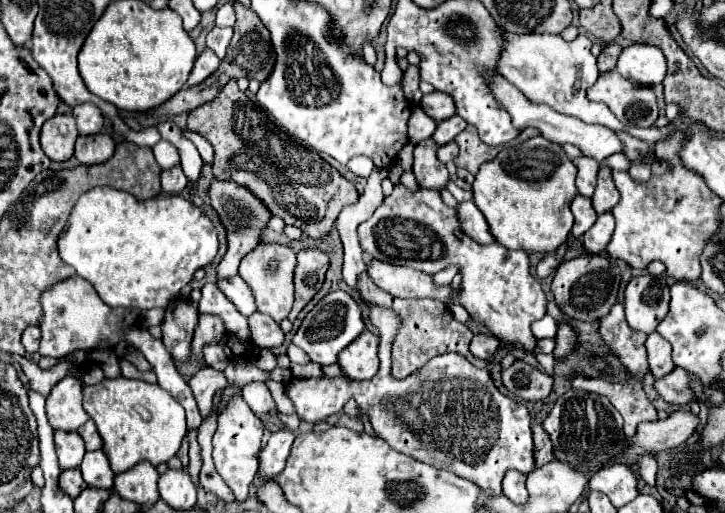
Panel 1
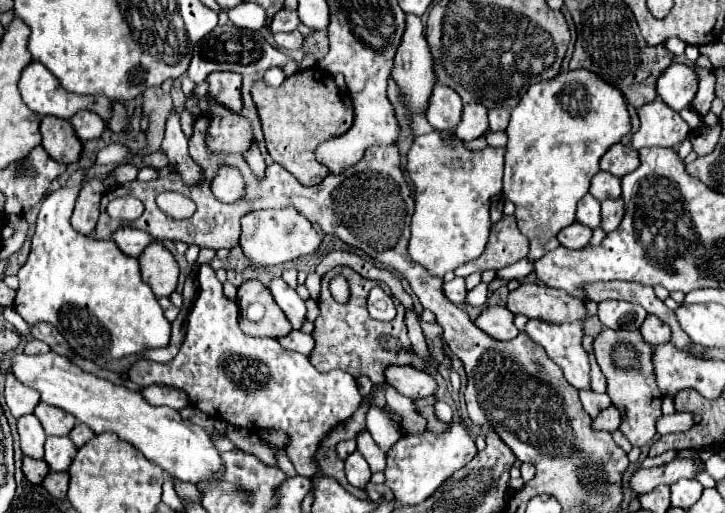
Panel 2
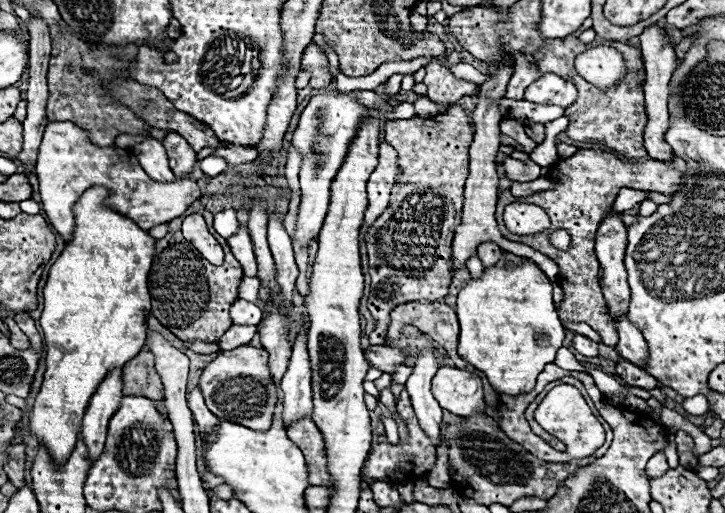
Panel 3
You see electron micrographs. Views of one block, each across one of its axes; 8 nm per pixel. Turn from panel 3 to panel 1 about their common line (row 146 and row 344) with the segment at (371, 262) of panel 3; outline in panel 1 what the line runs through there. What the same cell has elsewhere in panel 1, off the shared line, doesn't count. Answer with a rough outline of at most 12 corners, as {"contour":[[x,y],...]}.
{"contour":[[360,276],[366,302],[390,306],[402,328],[392,376],[410,376],[432,356],[458,352],[474,366],[474,336],[436,300],[402,300]]}

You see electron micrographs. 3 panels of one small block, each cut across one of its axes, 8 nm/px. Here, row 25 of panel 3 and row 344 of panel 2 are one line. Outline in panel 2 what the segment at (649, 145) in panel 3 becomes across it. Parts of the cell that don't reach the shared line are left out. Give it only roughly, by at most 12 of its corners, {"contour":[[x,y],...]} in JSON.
{"contour":[[648,314],[640,334],[658,346],[670,340],[670,328]]}

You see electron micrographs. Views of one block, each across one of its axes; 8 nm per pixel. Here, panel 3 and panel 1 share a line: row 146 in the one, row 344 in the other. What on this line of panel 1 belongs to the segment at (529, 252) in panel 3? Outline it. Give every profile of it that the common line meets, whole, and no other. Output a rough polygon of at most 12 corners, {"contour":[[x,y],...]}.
{"contour":[[476,334],[470,352],[490,358],[500,346],[492,334]]}

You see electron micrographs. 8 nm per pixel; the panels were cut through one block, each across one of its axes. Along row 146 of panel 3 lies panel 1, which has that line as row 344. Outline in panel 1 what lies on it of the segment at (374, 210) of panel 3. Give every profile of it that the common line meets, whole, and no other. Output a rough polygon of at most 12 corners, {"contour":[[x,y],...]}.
{"contour":[[460,354],[372,380],[292,378],[300,420],[354,398],[396,452],[502,492],[534,468],[530,414]]}

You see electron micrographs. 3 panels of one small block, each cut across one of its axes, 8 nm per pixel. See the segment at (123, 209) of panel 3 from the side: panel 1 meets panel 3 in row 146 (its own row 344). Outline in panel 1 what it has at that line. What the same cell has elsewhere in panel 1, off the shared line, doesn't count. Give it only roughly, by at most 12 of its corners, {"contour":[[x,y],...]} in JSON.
{"contour":[[80,276],[44,290],[40,356],[116,346],[134,326]]}

